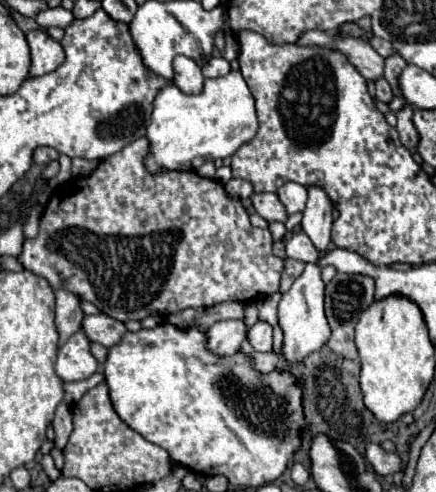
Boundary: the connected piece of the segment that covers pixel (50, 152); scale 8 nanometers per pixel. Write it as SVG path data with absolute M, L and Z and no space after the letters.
M38 147L38 149L34 151L34 163L46 165L46 163L50 163L50 161L56 161L58 155L60 155L60 153L58 153L56 149L52 149L52 147Z

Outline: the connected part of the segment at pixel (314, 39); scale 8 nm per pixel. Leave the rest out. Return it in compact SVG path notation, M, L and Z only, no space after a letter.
M306 31L298 39L298 45L322 45L342 51L368 81L378 81L384 75L384 57L362 39L342 39L338 33L326 35L322 31Z

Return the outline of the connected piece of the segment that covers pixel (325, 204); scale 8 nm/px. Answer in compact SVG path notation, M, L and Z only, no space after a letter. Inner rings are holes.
M318 185L308 189L308 205L302 217L302 229L312 239L316 249L326 249L330 243L330 229L332 229L332 201L326 191Z

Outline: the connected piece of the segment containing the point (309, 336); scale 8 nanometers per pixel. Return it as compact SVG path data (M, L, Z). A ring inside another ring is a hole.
M306 265L304 273L292 283L290 291L282 295L278 305L278 323L284 331L284 357L292 363L302 361L308 353L318 351L330 339L330 325L324 315L324 283L318 265Z

